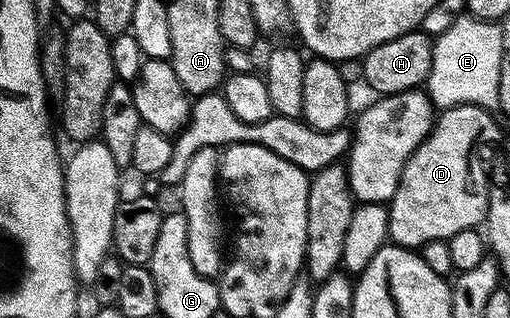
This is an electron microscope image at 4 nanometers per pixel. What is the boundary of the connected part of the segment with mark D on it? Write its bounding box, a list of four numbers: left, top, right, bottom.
[389,126,491,249]

